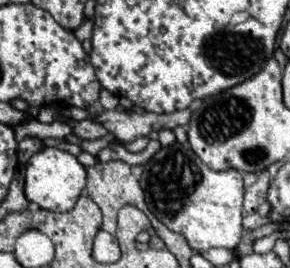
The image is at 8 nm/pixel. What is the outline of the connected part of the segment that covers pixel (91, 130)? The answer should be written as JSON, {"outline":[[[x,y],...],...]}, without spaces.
{"outline":[[[82,119],[74,125],[72,133],[80,139],[98,139],[98,137],[104,137],[108,131],[94,119]]]}

